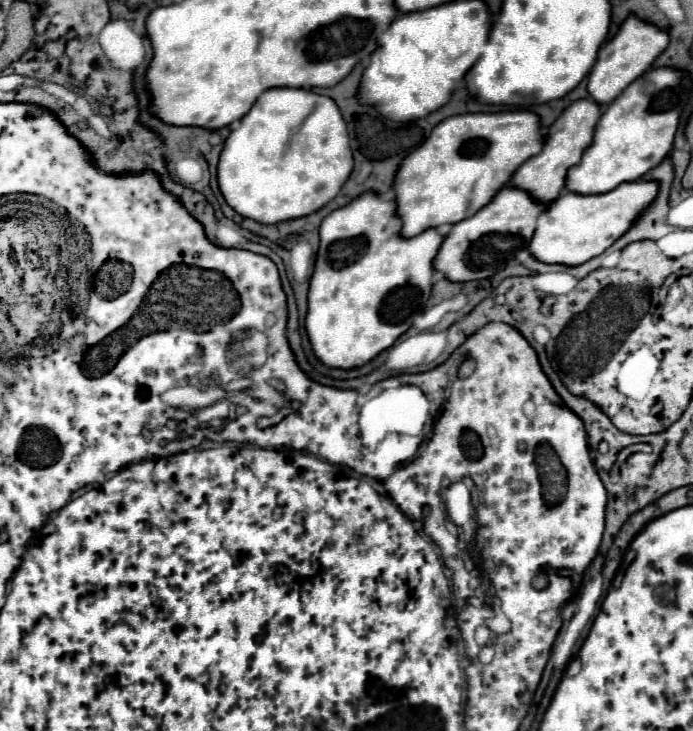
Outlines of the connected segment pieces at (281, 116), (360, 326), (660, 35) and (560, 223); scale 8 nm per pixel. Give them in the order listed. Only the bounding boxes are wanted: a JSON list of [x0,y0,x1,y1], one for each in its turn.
[[217,87,353,225],[305,193,443,369],[587,15,669,107],[529,181,655,267]]

